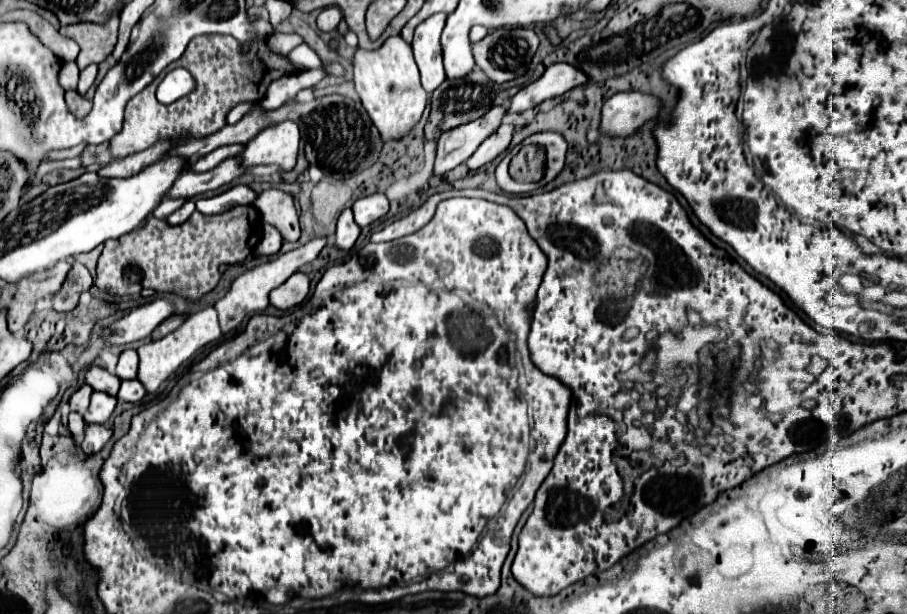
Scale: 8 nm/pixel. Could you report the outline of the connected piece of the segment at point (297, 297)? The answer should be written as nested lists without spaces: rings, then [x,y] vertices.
[[[292,273],[280,287],[276,287],[272,293],[270,293],[270,303],[276,307],[276,309],[292,309],[296,305],[300,305],[306,295],[308,295],[308,289],[310,287],[310,281],[308,281],[308,275],[306,273]]]

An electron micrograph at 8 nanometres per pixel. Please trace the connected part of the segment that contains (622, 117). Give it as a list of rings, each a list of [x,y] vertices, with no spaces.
[[[622,91],[612,95],[602,107],[600,133],[606,137],[626,139],[634,135],[646,121],[656,119],[660,99],[642,91]]]

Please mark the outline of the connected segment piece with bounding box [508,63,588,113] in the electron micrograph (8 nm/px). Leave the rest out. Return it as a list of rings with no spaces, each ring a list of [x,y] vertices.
[[[554,63],[544,71],[544,75],[540,79],[536,79],[534,83],[530,83],[528,87],[524,87],[522,91],[518,91],[514,95],[512,103],[508,105],[508,113],[534,109],[542,101],[560,97],[566,91],[570,91],[578,85],[584,85],[586,81],[588,81],[588,75],[584,71],[580,71],[578,67],[574,67],[570,63]]]

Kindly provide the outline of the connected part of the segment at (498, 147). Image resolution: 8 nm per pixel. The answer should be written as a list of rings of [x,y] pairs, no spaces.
[[[506,123],[500,125],[500,127],[496,129],[496,133],[492,133],[492,135],[474,151],[474,155],[466,161],[466,165],[468,165],[470,169],[480,169],[480,167],[484,167],[486,163],[490,163],[492,159],[496,159],[502,151],[508,149],[514,131],[516,131],[516,125],[506,125]]]

